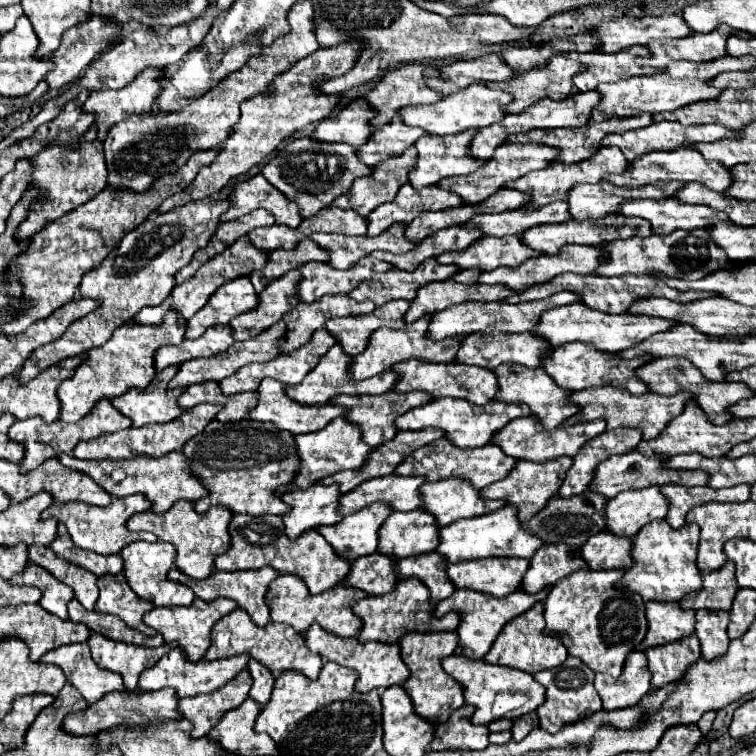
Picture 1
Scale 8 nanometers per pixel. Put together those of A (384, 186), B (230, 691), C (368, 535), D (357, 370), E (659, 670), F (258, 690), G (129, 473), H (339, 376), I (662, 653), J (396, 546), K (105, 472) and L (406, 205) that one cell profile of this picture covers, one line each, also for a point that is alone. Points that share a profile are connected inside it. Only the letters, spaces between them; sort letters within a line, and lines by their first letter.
A
B
C
D
E I
F
G K
H
J
L

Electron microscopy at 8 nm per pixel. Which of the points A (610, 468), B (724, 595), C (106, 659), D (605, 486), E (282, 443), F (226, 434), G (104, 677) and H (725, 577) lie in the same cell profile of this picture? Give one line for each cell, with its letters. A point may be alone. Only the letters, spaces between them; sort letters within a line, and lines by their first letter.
A D
B H
C
E F
G

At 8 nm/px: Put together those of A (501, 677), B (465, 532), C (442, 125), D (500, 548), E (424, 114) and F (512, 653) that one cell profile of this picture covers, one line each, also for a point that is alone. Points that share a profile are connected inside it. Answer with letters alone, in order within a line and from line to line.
A
B D
C E
F

